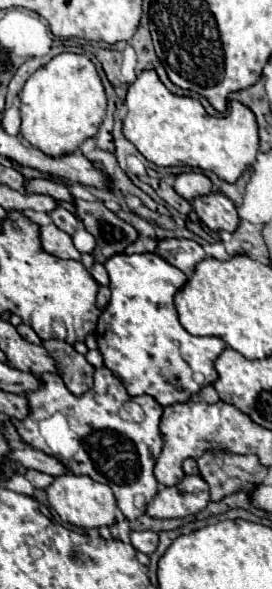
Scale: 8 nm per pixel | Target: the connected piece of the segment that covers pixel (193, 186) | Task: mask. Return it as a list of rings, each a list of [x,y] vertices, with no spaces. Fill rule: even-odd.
[[[182,172],[180,176],[176,176],[174,182],[174,190],[186,198],[188,202],[192,202],[198,196],[210,194],[212,192],[212,182],[206,174],[202,172]]]

